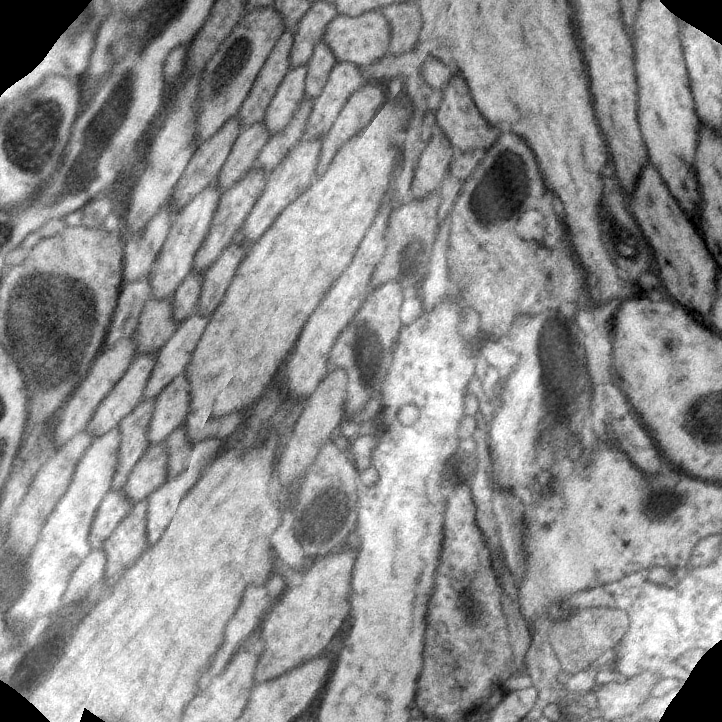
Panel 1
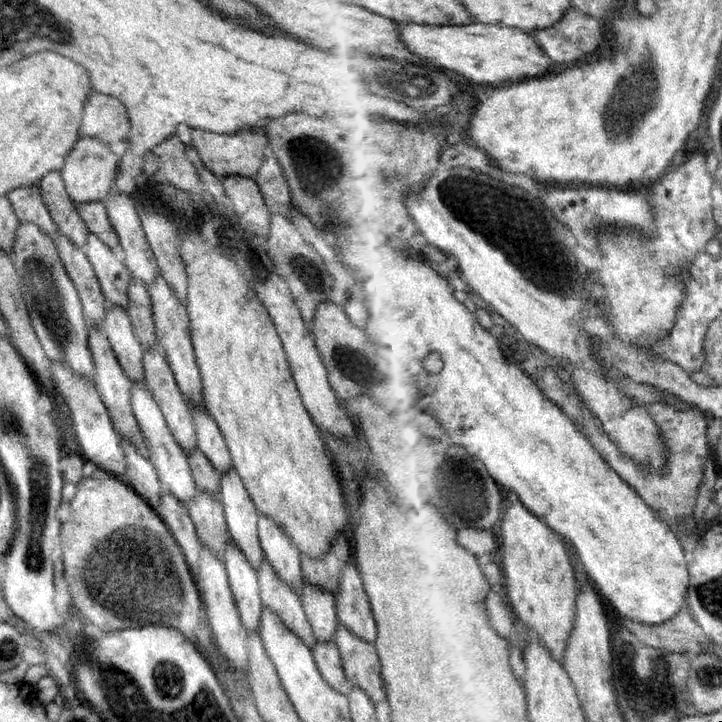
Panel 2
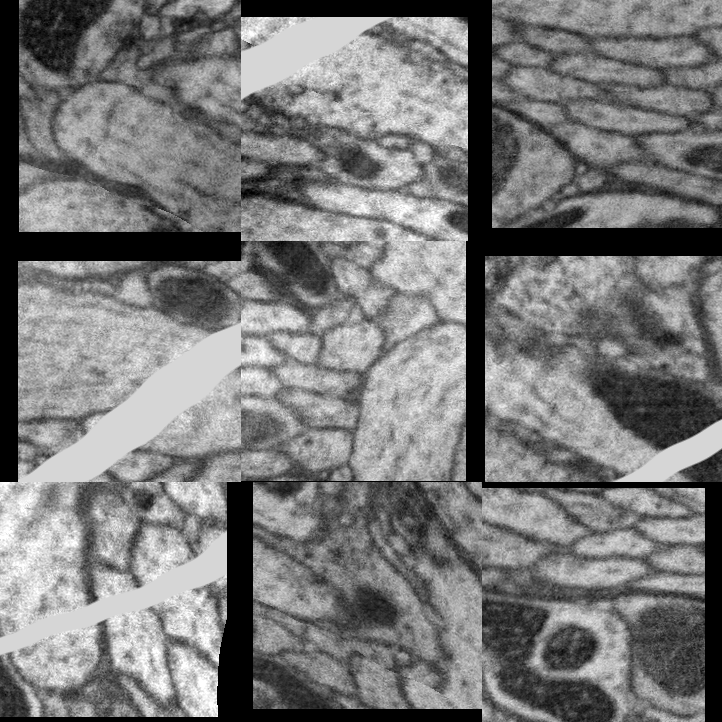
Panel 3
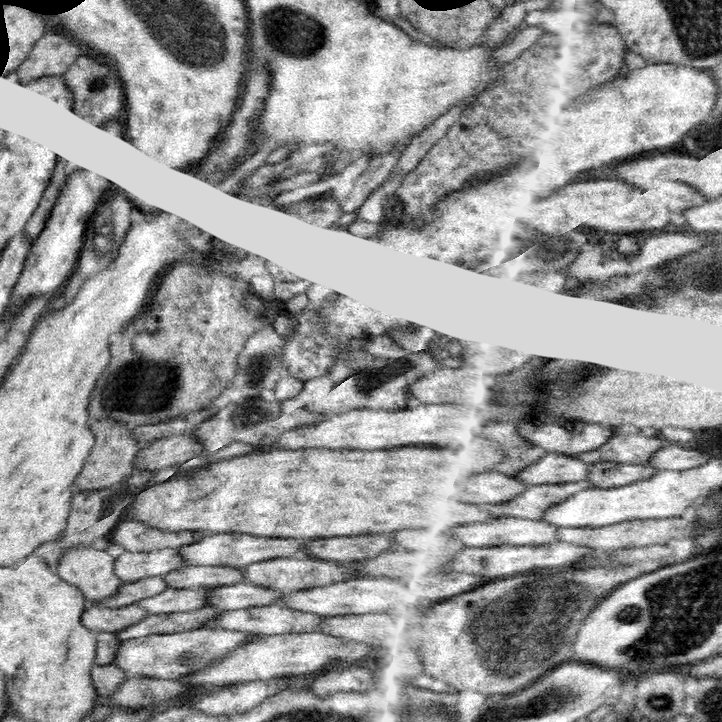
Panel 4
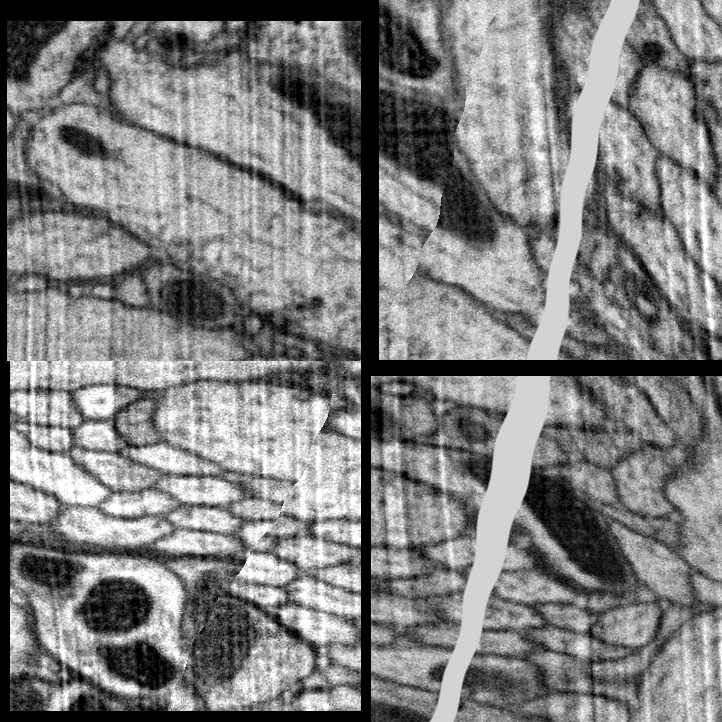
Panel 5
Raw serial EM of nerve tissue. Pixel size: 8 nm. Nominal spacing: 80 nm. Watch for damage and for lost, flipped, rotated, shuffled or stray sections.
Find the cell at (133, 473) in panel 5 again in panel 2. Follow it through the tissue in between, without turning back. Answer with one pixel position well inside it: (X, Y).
(274, 593)

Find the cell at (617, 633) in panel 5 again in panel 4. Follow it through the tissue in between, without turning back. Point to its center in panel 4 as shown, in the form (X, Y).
(90, 569)

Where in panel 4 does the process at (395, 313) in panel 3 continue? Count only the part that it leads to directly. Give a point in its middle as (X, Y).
(86, 505)

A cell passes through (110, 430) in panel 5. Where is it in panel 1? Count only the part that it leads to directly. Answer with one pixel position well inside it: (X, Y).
(148, 472)

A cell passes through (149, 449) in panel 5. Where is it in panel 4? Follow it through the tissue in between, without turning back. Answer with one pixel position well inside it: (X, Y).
(495, 488)

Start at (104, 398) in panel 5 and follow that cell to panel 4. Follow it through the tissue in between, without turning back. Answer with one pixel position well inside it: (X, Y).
(584, 438)

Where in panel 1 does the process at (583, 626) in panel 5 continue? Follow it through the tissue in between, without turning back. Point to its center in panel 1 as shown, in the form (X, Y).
(319, 66)

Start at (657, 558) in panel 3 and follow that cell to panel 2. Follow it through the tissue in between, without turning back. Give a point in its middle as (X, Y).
(208, 514)

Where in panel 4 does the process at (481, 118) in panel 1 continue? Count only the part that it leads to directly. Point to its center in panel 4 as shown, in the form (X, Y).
(110, 461)

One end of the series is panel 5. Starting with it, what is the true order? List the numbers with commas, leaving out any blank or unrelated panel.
5, 3, 2, 1, 4

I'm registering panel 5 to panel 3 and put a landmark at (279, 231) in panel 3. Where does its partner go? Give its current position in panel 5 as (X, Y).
(304, 421)

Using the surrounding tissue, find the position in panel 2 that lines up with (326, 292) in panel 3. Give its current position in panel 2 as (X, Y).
(140, 189)

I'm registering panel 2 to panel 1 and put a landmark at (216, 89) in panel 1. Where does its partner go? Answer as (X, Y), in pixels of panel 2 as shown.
(52, 308)

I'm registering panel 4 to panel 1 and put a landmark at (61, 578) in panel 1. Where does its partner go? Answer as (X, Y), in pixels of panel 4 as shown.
(707, 477)

